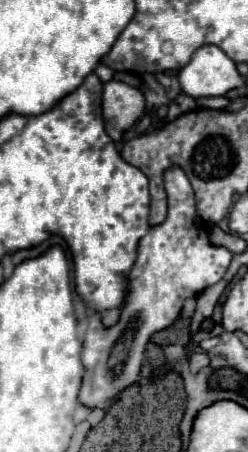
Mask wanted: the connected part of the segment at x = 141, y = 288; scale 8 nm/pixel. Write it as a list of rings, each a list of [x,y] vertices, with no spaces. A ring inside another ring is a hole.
[[[172,166],[164,172],[164,188],[168,194],[168,216],[162,224],[152,226],[138,244],[138,258],[130,272],[130,288],[120,324],[106,330],[96,314],[88,318],[84,336],[86,374],[80,390],[80,402],[86,406],[102,408],[118,390],[132,384],[140,374],[144,348],[150,336],[168,328],[180,316],[186,298],[216,284],[232,260],[230,250],[208,242],[206,224],[200,222],[194,208],[194,190],[180,166]],[[94,356],[98,360],[90,360]]]

